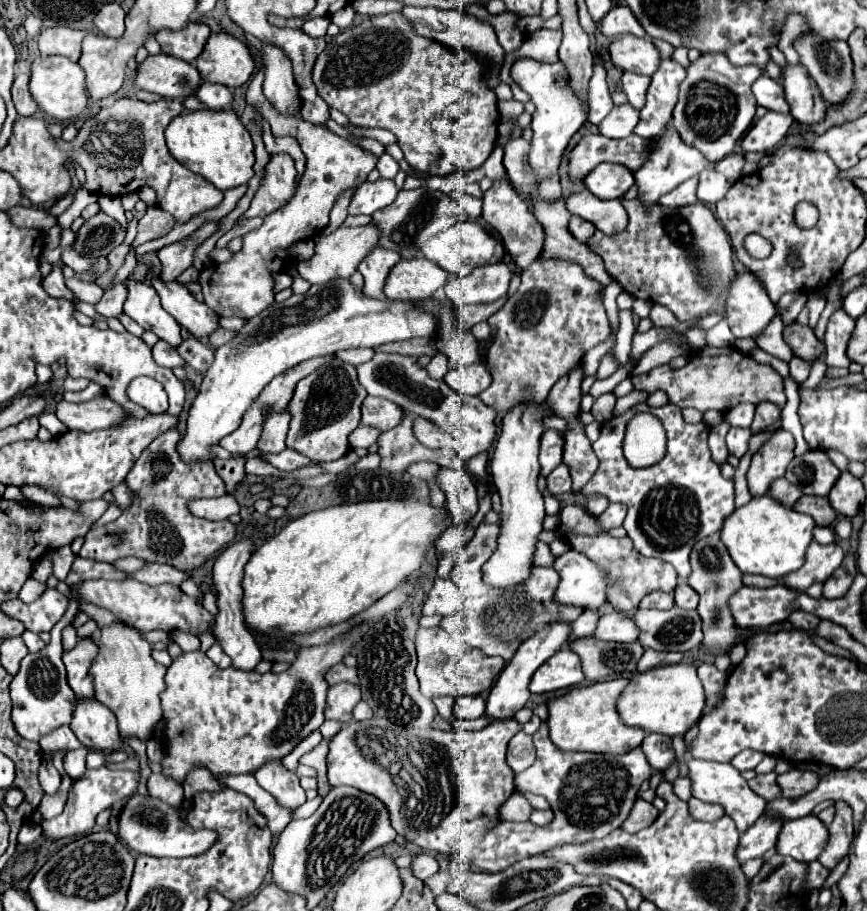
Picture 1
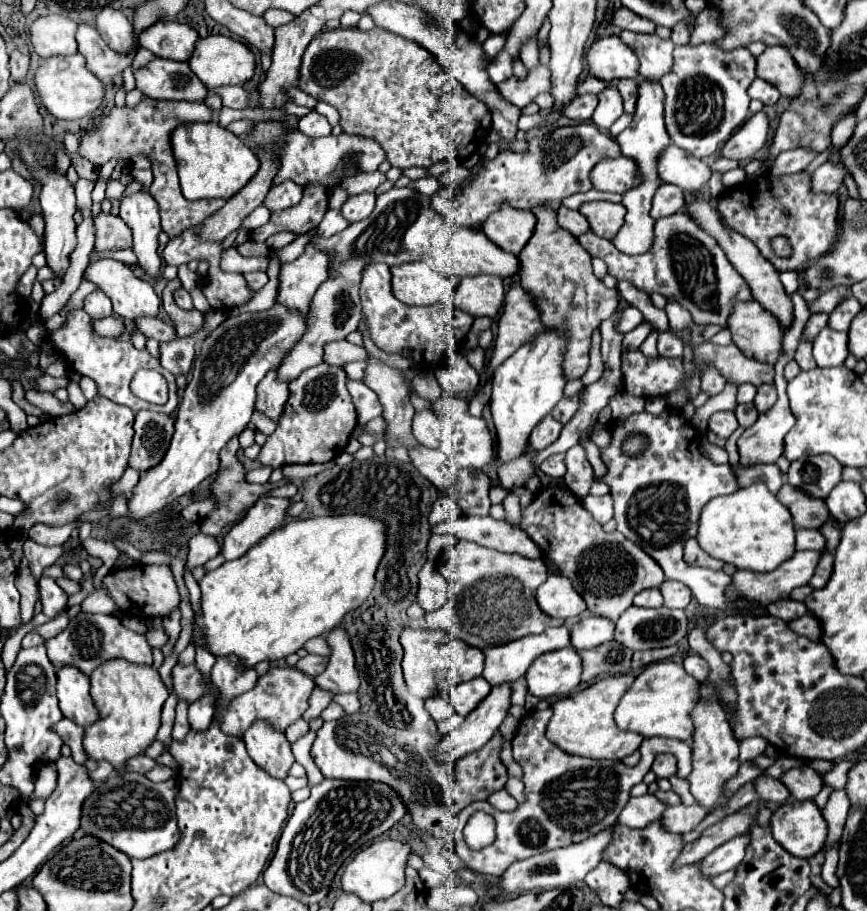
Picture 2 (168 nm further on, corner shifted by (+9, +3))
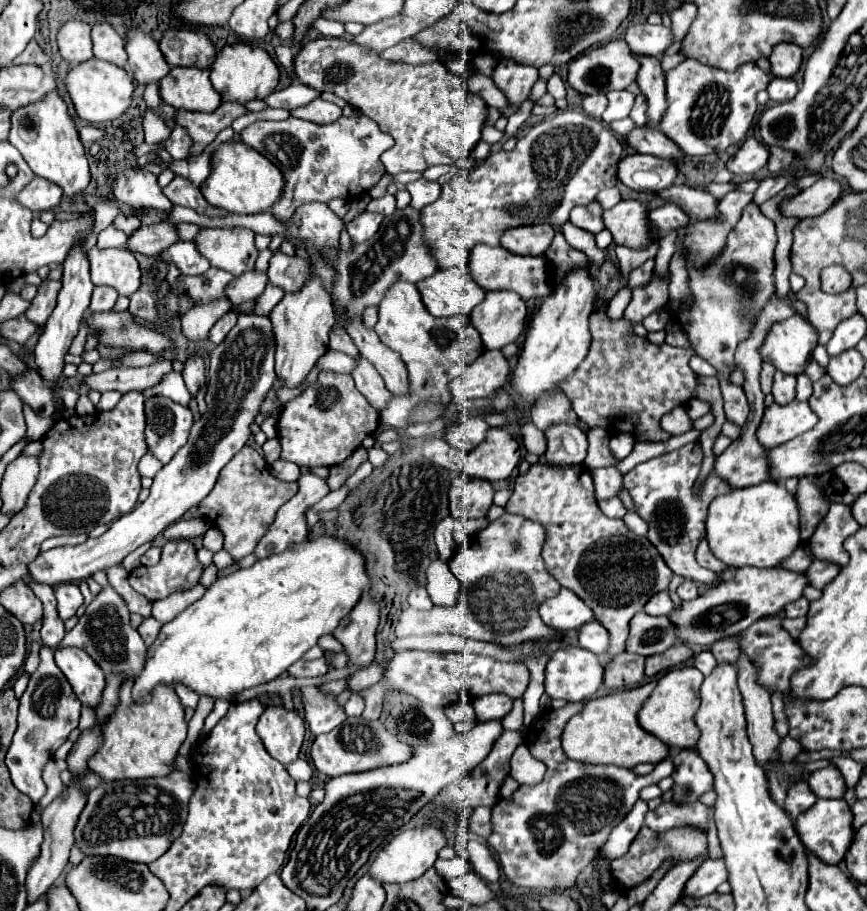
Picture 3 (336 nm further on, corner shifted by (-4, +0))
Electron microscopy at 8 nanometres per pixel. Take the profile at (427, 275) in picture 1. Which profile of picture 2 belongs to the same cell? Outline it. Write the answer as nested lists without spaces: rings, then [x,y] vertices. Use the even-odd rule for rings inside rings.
[[[424,261],[402,263],[390,267],[392,293],[406,305],[430,305],[430,303],[452,303],[452,293],[458,285],[450,283],[444,275],[428,267]]]

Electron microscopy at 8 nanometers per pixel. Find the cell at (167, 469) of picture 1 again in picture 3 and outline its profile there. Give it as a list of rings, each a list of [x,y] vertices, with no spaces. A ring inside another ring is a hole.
[[[149,396],[145,400],[145,418],[147,446],[163,464],[167,464],[187,442],[193,426],[193,414],[187,406],[181,406],[169,398]]]

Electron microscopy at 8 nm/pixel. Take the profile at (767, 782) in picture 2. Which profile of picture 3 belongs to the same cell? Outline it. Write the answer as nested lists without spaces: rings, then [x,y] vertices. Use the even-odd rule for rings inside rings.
[[[805,780],[801,782],[795,782],[787,794],[787,802],[785,802],[785,808],[789,812],[789,816],[795,820],[801,812],[809,810],[813,804],[817,802],[817,796],[811,792],[809,784]]]

